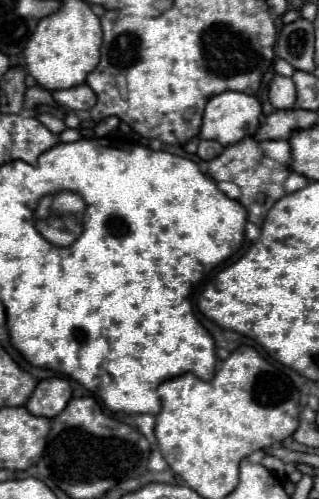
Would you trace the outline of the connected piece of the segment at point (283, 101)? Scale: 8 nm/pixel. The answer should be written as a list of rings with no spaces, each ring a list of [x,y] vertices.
[[[276,74],[270,82],[268,96],[270,96],[270,102],[276,110],[294,108],[294,82],[292,82],[292,78]]]

